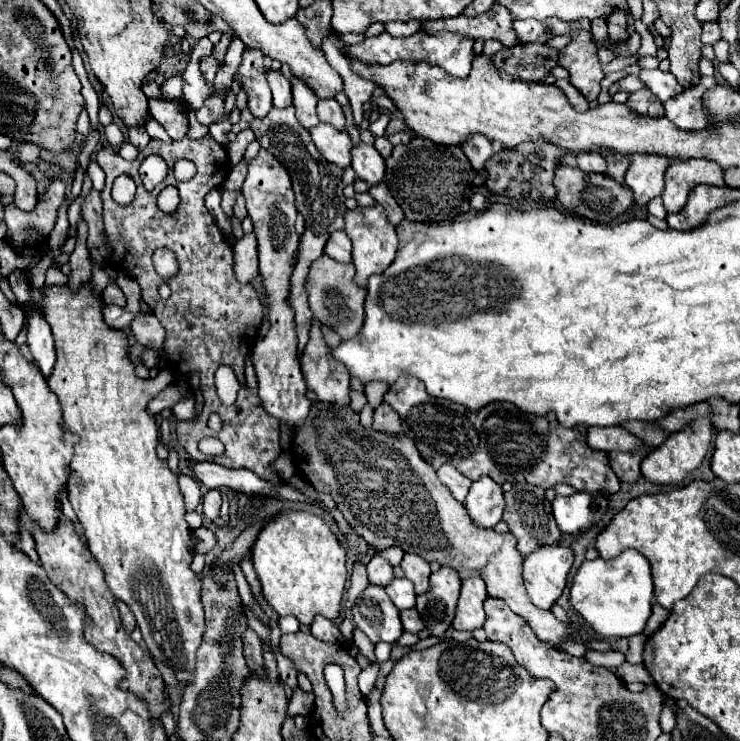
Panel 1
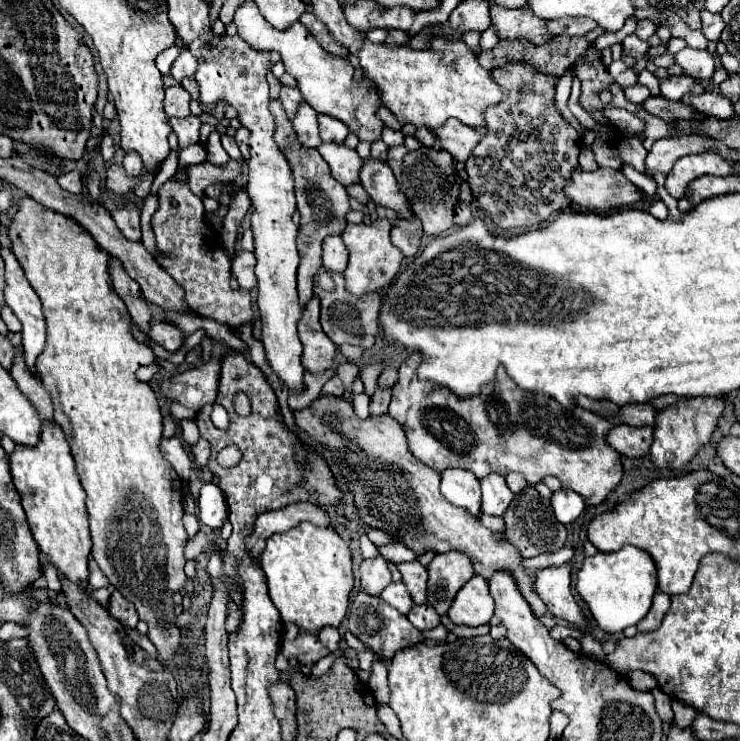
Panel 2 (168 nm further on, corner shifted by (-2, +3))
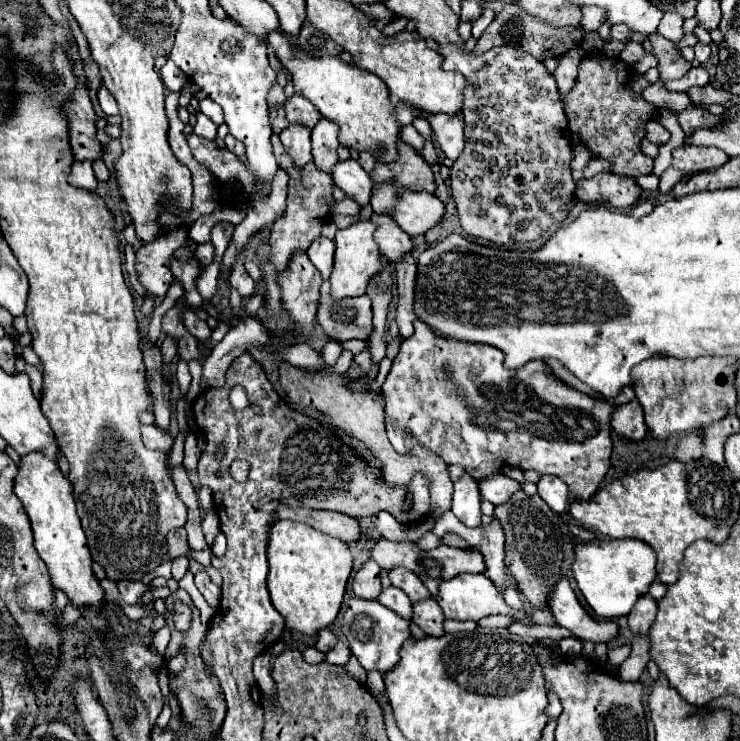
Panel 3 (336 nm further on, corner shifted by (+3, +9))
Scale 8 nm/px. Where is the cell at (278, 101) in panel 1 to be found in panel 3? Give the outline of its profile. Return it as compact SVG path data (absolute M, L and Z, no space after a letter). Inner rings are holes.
M294 95L286 101L286 119L290 123L298 123L298 125L306 125L306 127L314 127L322 115L320 111L302 95Z

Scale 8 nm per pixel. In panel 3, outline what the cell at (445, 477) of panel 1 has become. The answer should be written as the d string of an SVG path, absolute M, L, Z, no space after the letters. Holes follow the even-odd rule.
M464 475L454 483L450 509L466 527L480 527L480 491L472 477Z

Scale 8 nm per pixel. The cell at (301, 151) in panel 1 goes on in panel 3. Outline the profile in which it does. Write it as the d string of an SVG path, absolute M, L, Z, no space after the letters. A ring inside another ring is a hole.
M272 135L272 151L276 155L276 161L282 169L288 171L290 175L290 183L288 183L288 207L286 207L286 213L270 227L270 259L272 259L272 265L276 269L282 269L288 265L288 259L292 257L294 251L300 251L300 249L308 249L310 243L320 237L320 229L324 225L324 221L330 219L330 201L332 201L332 177L330 175L324 175L322 171L318 171L314 167L314 163L310 161L308 165L304 165L302 169L296 169L292 159L288 159L282 143L280 143L280 137L278 135Z

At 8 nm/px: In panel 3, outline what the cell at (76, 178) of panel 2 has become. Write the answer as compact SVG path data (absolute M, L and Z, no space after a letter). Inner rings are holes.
M74 161L72 173L70 173L68 181L70 181L74 187L88 189L88 191L94 191L96 185L98 185L98 183L96 183L96 177L94 177L94 171L92 171L92 163L82 163L82 161Z

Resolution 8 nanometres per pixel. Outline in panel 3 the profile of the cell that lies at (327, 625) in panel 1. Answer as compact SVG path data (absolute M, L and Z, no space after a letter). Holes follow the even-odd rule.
M322 629L320 633L318 633L318 641L316 641L316 649L318 651L322 651L322 653L328 653L330 649L334 649L334 645L336 645L336 635L330 631L330 629Z

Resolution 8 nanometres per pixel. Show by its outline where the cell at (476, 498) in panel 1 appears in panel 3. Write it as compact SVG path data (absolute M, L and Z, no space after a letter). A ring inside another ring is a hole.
M500 473L500 475L492 475L492 477L486 477L482 481L482 487L480 487L480 493L484 499L492 501L494 505L502 505L504 501L508 501L516 491L520 491L520 483L510 479L508 475Z

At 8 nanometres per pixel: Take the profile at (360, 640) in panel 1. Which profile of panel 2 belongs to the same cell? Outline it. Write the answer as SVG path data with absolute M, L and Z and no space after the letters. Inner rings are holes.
M373 661L371 667L371 679L369 679L369 687L373 689L373 695L377 699L377 703L387 703L389 699L389 689L387 689L387 667L381 661Z

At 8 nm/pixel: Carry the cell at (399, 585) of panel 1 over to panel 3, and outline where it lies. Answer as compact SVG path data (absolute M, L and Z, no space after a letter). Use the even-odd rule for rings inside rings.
M396 587L382 589L378 601L380 601L384 607L388 607L390 611L398 613L400 617L404 617L404 619L410 619L410 617L412 617L412 603L410 603L408 595L406 595L404 591L396 589Z

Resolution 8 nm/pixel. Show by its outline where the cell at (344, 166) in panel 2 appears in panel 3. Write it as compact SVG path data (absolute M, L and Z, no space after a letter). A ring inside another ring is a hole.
M358 161L336 163L336 167L332 171L332 179L346 193L346 197L354 199L360 207L370 203L374 185L368 179L368 173L358 165Z

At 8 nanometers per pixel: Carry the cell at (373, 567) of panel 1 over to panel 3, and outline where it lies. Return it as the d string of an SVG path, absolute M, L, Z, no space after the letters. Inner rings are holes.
M370 559L364 563L364 567L356 573L352 591L360 599L376 599L382 591L380 587L380 567Z

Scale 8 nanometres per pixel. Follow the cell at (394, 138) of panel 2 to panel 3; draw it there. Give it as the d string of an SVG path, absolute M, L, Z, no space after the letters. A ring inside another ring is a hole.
M408 125L408 127L402 127L402 131L400 131L400 139L404 141L404 143L408 143L410 147L416 147L416 151L422 151L422 147L424 147L424 137L412 127L412 125Z

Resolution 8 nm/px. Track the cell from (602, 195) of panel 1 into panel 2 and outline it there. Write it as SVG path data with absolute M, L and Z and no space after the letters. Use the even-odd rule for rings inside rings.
M603 167L591 173L575 169L563 191L571 203L601 215L615 213L641 199L641 189L637 189L637 185L633 185L621 171Z

